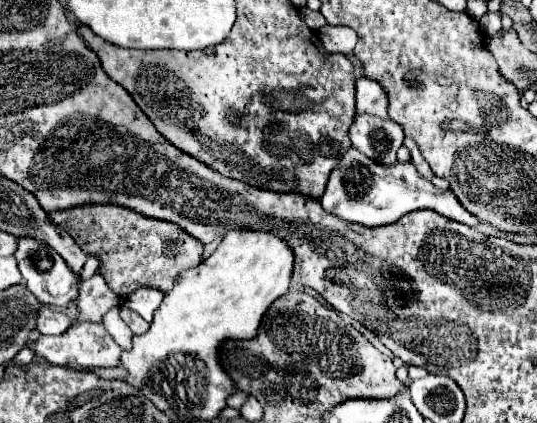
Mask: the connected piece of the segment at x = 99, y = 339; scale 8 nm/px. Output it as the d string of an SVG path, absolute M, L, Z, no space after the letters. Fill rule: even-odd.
M78 323L62 335L62 337L46 337L42 335L36 343L30 345L36 355L46 357L52 365L62 365L62 367L116 367L120 361L120 347L118 343L108 335L102 323Z

